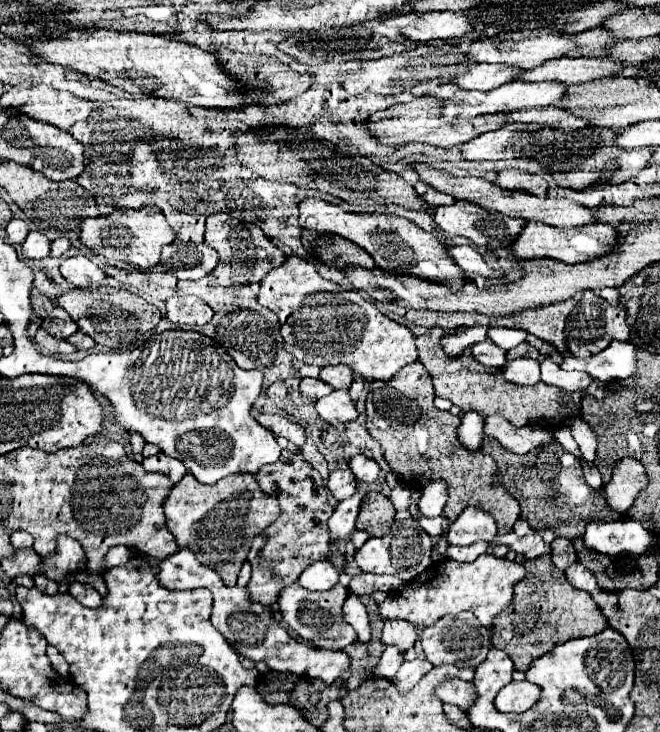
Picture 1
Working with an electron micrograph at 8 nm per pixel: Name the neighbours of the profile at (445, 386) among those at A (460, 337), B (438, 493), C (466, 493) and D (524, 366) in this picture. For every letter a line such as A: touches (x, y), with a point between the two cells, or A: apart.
A: touches (445, 352)
B: apart
C: touches (428, 374)
D: touches (514, 382)

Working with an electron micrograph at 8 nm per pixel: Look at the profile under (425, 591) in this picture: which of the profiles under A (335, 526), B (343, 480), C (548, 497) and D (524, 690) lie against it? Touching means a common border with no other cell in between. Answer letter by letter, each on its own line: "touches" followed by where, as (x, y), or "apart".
A: apart
B: apart
C: apart
D: apart

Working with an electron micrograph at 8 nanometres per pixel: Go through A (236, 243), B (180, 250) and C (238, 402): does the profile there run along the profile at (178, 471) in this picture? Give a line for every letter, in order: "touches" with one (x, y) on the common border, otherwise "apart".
A: apart
B: apart
C: touches (175, 458)

